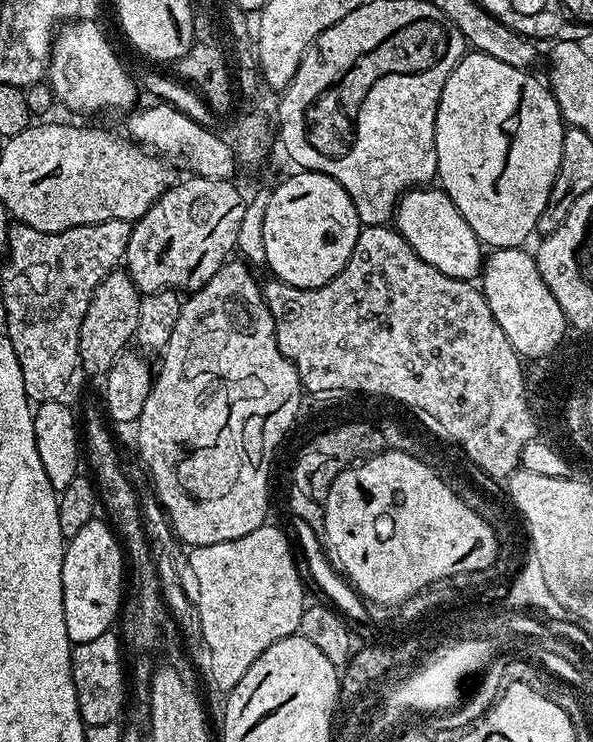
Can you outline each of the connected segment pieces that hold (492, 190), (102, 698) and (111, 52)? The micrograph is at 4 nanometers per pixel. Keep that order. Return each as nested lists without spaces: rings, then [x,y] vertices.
[[[469,51],[454,66],[450,78],[446,78],[446,86],[442,90],[442,98],[436,115],[436,174],[439,187],[458,206],[462,218],[470,222],[470,230],[480,240],[481,245],[489,249],[519,248],[525,243],[528,235],[536,232],[536,223],[550,198],[550,190],[554,186],[554,178],[558,174],[558,166],[562,158],[562,138],[564,137],[565,123],[560,114],[560,107],[556,99],[552,97],[551,91],[543,83],[540,84],[532,77],[531,71],[514,66],[506,66],[506,62],[498,62],[498,58],[490,58],[490,54]]]
[[[112,630],[106,634],[98,634],[98,638],[94,638],[90,642],[82,642],[72,646],[74,690],[78,698],[80,717],[84,719],[85,725],[102,726],[102,722],[121,719],[120,711],[124,708],[124,660],[120,657],[120,652],[122,653],[121,637]]]
[[[75,19],[65,23],[52,41],[46,84],[72,112],[120,112],[136,100],[137,81],[124,69],[110,41],[96,20]]]

